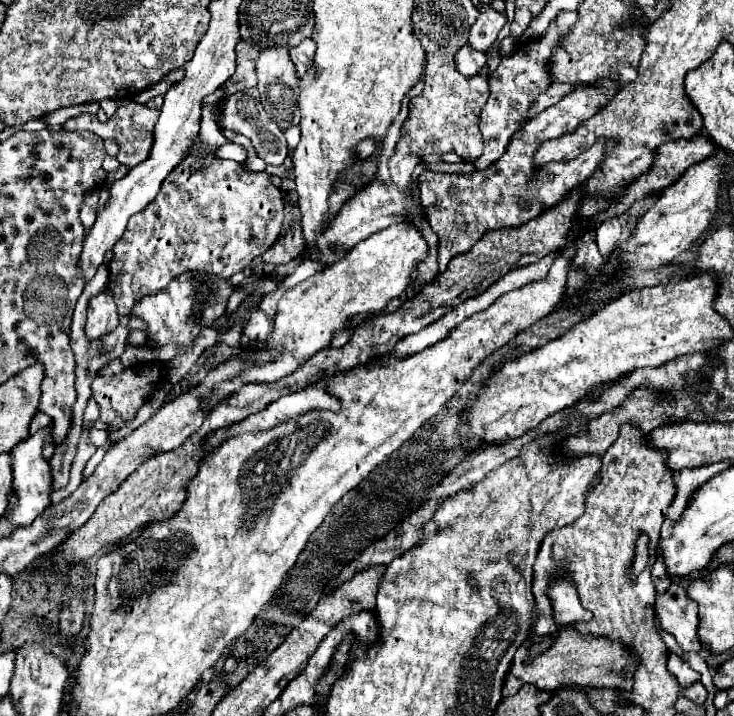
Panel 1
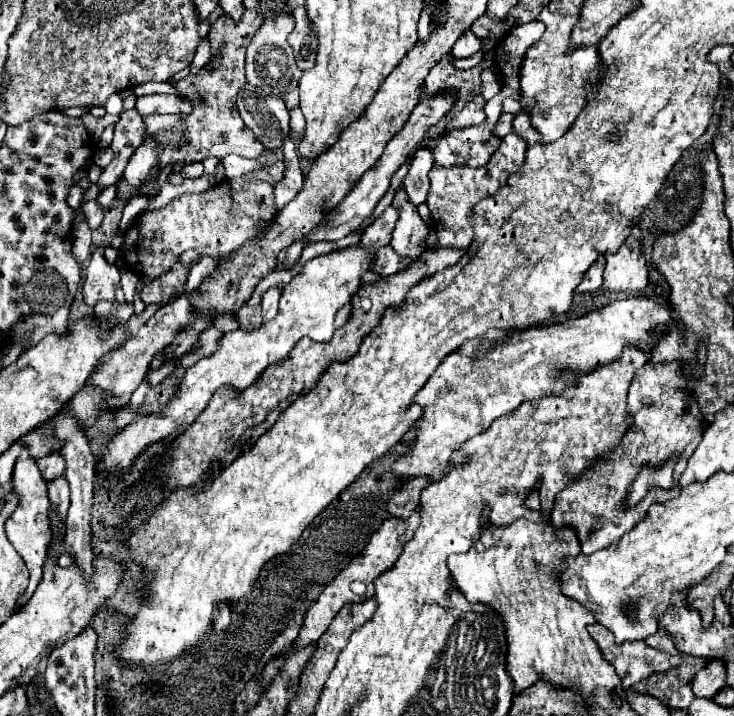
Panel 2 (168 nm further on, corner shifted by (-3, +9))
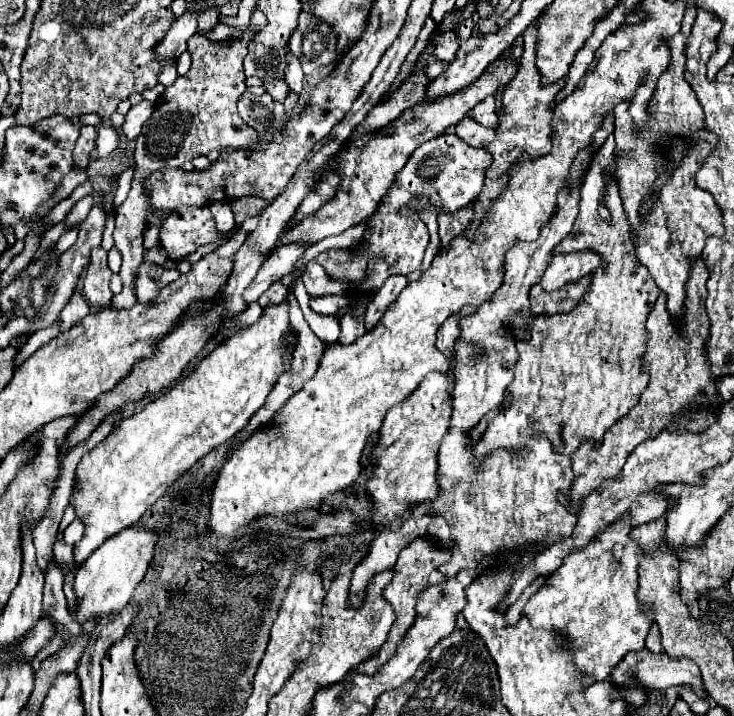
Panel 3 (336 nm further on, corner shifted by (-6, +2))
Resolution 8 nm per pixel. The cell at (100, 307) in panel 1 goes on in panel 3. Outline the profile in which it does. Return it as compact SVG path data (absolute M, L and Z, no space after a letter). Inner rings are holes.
M98 246L98 248L94 248L94 252L90 256L90 264L88 264L86 276L82 280L82 294L90 306L96 306L96 308L110 306L110 300L112 300L110 276L112 276L112 270L108 268L106 250Z

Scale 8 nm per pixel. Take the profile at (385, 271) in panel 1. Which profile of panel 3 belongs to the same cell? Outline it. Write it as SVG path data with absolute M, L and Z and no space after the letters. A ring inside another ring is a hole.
M288 300L280 304L268 304L256 324L238 330L232 338L218 344L190 376L184 376L172 388L164 390L154 402L144 404L140 412L122 420L108 440L82 458L76 470L80 492L70 498L70 504L76 508L76 516L86 520L86 536L74 544L74 558L78 564L82 564L80 560L86 560L86 556L90 556L90 552L94 552L106 538L140 520L140 516L168 490L168 486L172 486L212 448L230 440L264 404L278 376L284 372L284 356L290 356L298 346L298 334L288 320L288 308Z

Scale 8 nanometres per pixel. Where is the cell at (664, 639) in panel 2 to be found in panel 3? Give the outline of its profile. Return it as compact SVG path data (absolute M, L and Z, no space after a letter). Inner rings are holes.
M656 623L652 624L649 630L648 636L645 642L645 648L654 653L663 652L663 648L660 643L660 632Z

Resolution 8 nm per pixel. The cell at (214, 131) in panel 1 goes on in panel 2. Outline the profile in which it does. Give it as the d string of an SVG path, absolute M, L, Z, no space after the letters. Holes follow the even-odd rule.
M202 162L189 163L189 165L183 165L179 169L179 173L181 173L183 179L197 179L197 177L203 175L204 167Z

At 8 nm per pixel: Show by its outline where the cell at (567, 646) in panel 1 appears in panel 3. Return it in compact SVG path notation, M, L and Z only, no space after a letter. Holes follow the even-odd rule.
M638 650L628 652L622 658L622 664L614 668L614 684L624 686L628 682L638 682L644 688L650 690L666 690L670 686L688 684L692 686L700 696L706 696L702 690L700 670L692 660L678 658L672 660L668 654L654 654L650 650Z

